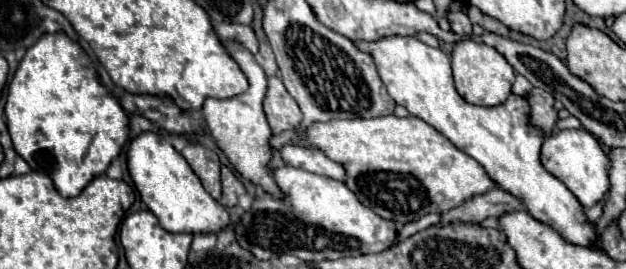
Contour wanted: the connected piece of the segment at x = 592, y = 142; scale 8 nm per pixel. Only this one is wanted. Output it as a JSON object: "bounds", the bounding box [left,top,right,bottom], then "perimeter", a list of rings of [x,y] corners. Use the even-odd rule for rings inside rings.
{"bounds":[542,129,610,207],"perimeter":[[[564,129],[564,131],[552,133],[544,139],[544,145],[542,145],[544,169],[554,177],[558,177],[578,197],[578,201],[584,207],[592,207],[608,193],[610,189],[608,163],[610,159],[602,151],[598,139],[586,129]]]}

